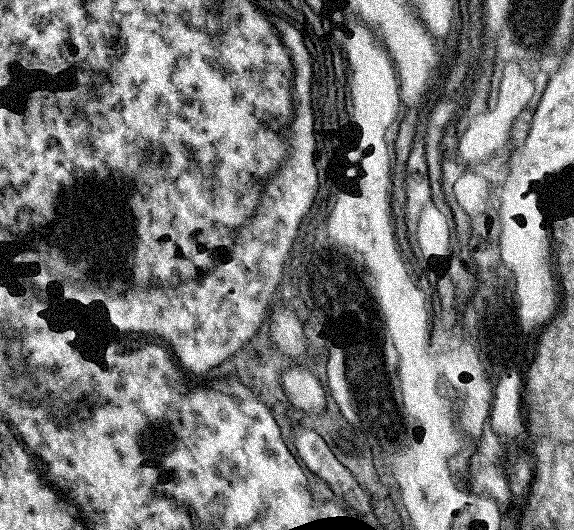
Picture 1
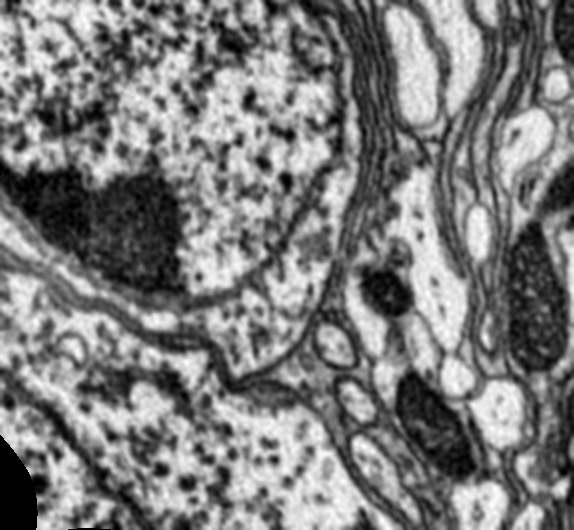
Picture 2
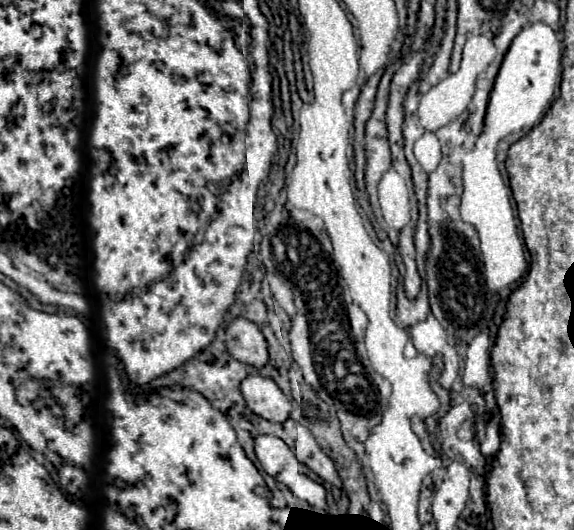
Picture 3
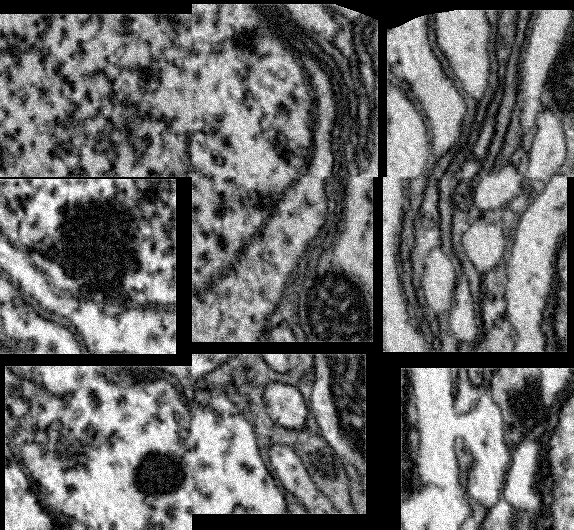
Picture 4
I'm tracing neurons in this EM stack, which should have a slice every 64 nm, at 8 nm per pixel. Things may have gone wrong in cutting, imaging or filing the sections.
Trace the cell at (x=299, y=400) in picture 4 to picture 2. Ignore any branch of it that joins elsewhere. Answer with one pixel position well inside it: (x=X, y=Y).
(x=355, y=401)

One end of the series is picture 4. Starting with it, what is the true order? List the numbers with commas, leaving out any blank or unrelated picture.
4, 1, 3, 2

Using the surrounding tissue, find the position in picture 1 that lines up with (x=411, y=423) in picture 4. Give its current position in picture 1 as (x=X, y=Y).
(x=391, y=363)

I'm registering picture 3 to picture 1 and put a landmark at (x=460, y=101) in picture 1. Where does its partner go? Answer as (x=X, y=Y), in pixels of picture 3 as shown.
(x=421, y=62)

